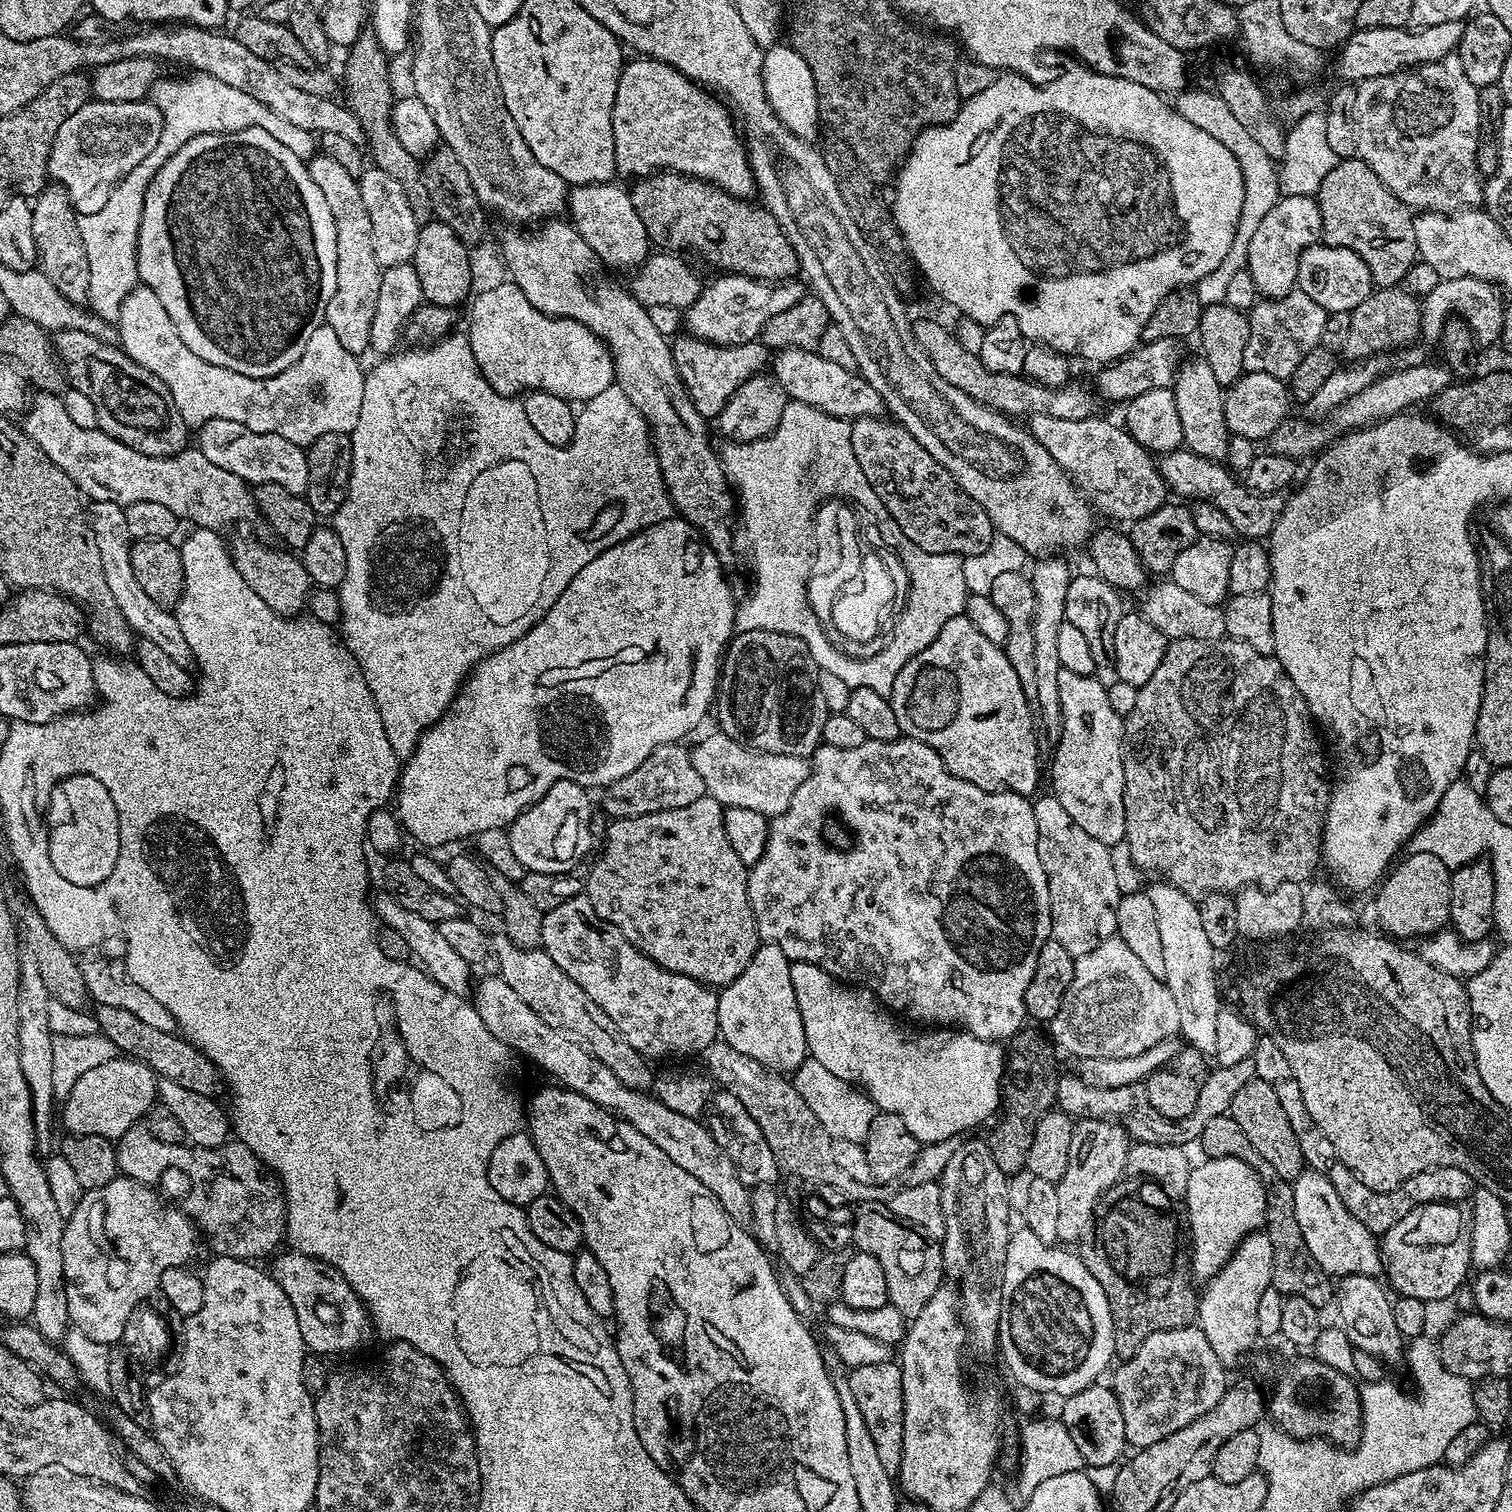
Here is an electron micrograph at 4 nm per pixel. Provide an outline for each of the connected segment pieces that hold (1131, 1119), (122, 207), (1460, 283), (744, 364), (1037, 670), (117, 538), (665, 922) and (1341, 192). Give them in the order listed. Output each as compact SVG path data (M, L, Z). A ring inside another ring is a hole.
M1251 1058L1238 1062L1235 1066L1216 1066L1199 1081L1200 1093L1198 1094L1196 1109L1186 1118L1181 1120L1161 1120L1153 1113L1149 1113L1146 1116L1127 1116L1122 1120L1122 1123L1133 1141L1142 1144L1154 1142L1155 1144L1188 1146L1191 1140L1192 1143L1199 1141L1202 1134L1202 1126L1206 1126L1206 1122L1210 1122L1210 1118L1218 1118L1231 1113L1232 1103L1234 1102L1234 1097L1238 1095L1238 1090L1242 1090L1242 1086L1246 1086L1246 1082L1255 1079L1256 1067Z
M204 72L190 76L184 76L181 80L157 79L150 100L162 114L162 138L158 138L158 146L154 146L154 150L150 150L150 154L146 154L146 158L142 158L142 162L130 170L130 174L122 177L110 198L106 198L106 206L102 206L102 210L80 216L78 230L82 234L82 246L86 246L86 262L90 262L90 290L86 302L95 315L106 321L119 321L125 298L138 287L136 247L146 190L160 167L171 156L178 154L178 150L182 150L190 138L215 132L261 128L266 130L266 134L278 138L282 146L294 150L300 160L306 162L317 155L318 140L313 133L286 122L281 115L274 114L270 107L258 102L250 94L228 86L218 78Z
M1459 276L1456 279L1440 280L1423 297L1420 308L1420 336L1423 339L1439 341L1441 330L1448 318L1455 314L1471 327L1471 332L1479 345L1488 346L1499 341L1502 322L1504 321L1505 299L1503 291L1495 284L1473 276Z
M680 334L671 341L671 345L672 357L679 377L682 378L695 409L707 420L717 419L721 410L725 408L726 402L737 392L739 386L752 376L763 373L772 358L771 349L759 339L736 347L722 347L698 339L696 336Z
M1048 554L1033 566L1030 579L1034 586L1034 690L1038 693L1035 703L1038 705L1038 720L1048 727L1050 741L1060 738L1062 726L1062 702L1058 698L1058 674L1061 666L1058 658L1058 632L1065 622L1066 590L1074 575L1073 569L1068 569L1065 557L1060 554ZM1044 723L1044 724L1043 724Z
M108 500L93 501L86 511L101 555L106 586L109 587L110 594L113 595L114 602L117 603L118 610L122 611L127 624L131 626L135 635L154 643L154 646L161 647L178 666L189 669L195 660L189 642L183 637L181 619L173 611L158 606L153 599L147 597L146 590L139 586L138 578L134 575L134 568L130 563L130 550L134 541L128 529L123 505Z
M705 794L702 798L698 798L698 802L690 802L690 806L678 806L674 810L662 810L654 814L612 820L607 825L607 832L602 839L604 849L601 850L596 865L589 870L588 880L586 876L586 899L590 902L598 919L605 920L622 934L622 938L626 938L638 951L646 954L646 958L650 958L658 966L694 978L699 984L709 985L716 990L734 982L734 978L738 978L738 974L742 974L742 970L750 966L750 958L754 958L754 954L762 943L754 918L754 910L748 901L748 868L742 862L742 858L738 858L730 838L726 838L724 809L724 805L716 801L713 796Z
M1359 158L1337 159L1334 170L1322 178L1322 186L1315 194L1318 210L1322 212L1322 230L1320 231L1323 243L1335 248L1353 248L1370 266L1372 282L1376 288L1394 288L1401 283L1400 280L1412 268L1412 263L1417 263L1416 239L1414 238L1414 212L1391 192L1370 170L1365 160Z

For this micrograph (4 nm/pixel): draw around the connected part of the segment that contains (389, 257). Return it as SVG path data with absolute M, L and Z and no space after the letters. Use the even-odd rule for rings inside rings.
M368 166L360 173L358 183L362 203L366 205L366 210L370 210L370 227L374 233L374 258L378 258L381 269L411 264L414 246L418 246L421 224L414 218L414 210L410 210L410 202L406 198L406 190L402 190L402 182L390 178L386 170Z

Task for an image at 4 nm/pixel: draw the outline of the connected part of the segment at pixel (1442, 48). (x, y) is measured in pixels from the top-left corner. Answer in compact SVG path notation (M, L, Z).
M1465 21L1441 22L1438 26L1426 26L1425 28L1362 28L1353 31L1352 35L1340 45L1336 56L1336 72L1344 82L1359 82L1370 78L1382 78L1395 72L1402 72L1419 68L1422 64L1438 62L1442 58L1453 55L1459 49L1464 33Z

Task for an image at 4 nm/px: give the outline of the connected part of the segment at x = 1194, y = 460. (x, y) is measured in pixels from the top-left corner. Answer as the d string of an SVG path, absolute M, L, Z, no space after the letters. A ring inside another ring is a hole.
M1187 450L1163 453L1159 457L1158 467L1165 484L1177 497L1196 496L1201 501L1218 506L1226 518L1230 518L1230 526L1234 526L1236 536L1248 542L1260 542L1271 532L1280 511L1284 509L1285 497L1278 492L1256 492L1241 482L1221 461L1202 458Z

